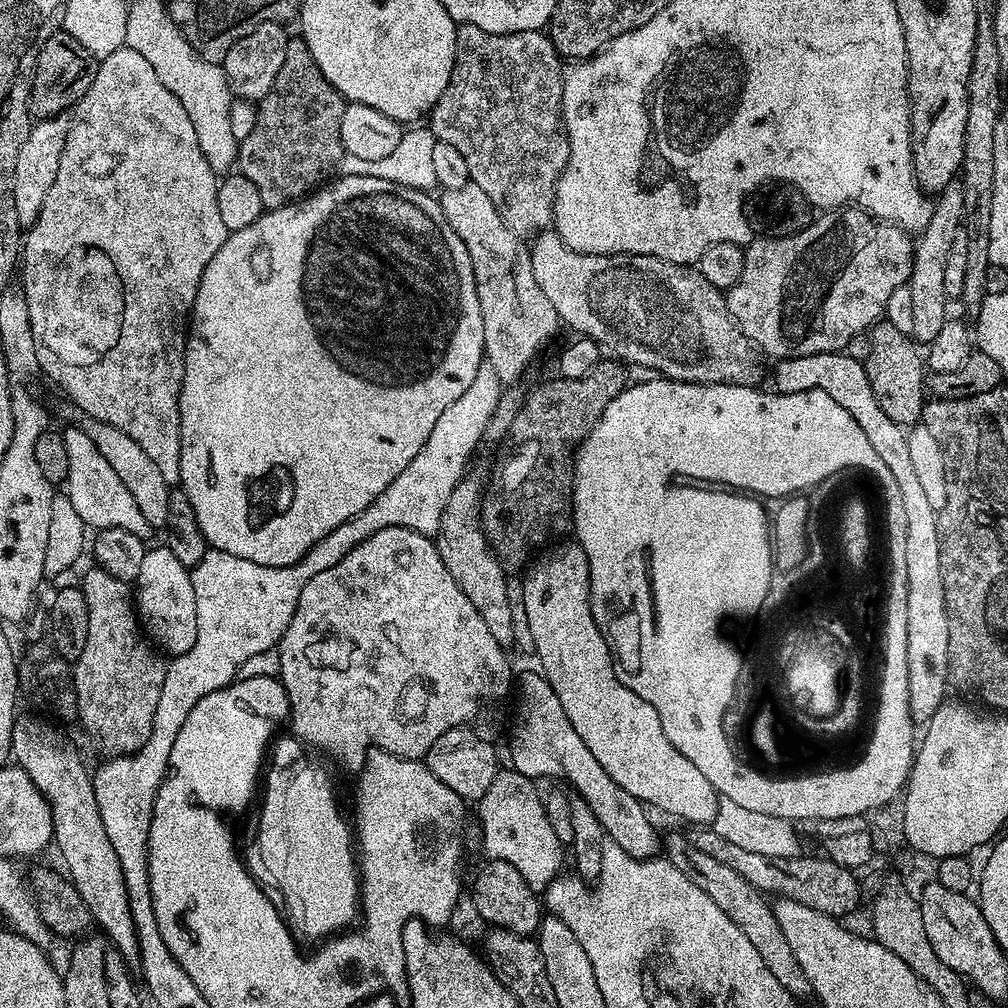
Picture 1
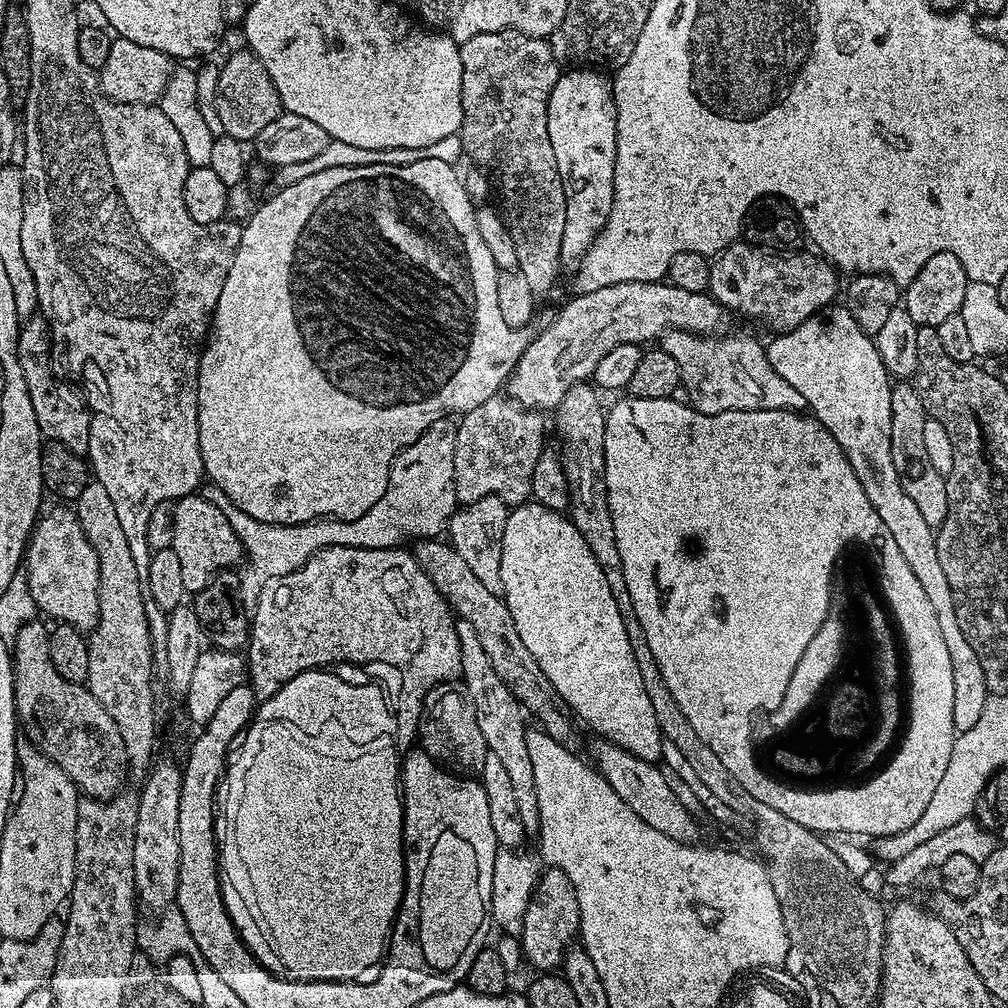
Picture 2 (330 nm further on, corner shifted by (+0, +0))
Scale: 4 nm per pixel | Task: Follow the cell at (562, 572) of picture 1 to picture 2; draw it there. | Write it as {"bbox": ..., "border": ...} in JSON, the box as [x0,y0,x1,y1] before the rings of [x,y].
{"bbox":[502,502,665,761],"border":[[[535,502],[517,504],[509,511],[506,530],[502,534],[502,586],[504,587],[503,598],[510,610],[510,618],[514,618],[514,630],[518,630],[518,638],[522,638],[526,650],[530,650],[533,662],[540,667],[542,674],[546,674],[550,686],[554,686],[554,690],[568,705],[571,715],[577,721],[585,720],[596,731],[597,737],[614,742],[622,746],[622,750],[643,760],[659,761],[663,754],[662,744],[665,739],[660,732],[658,718],[654,718],[654,706],[646,694],[646,682],[642,682],[642,670],[638,670],[634,650],[630,650],[630,634],[626,634],[626,622],[622,622],[622,614],[618,614],[618,602],[614,602],[614,594],[610,594],[610,586],[606,582],[606,574],[602,574],[602,566],[598,566],[590,546],[586,546],[586,538],[578,534],[578,530],[564,512],[556,512]]]}

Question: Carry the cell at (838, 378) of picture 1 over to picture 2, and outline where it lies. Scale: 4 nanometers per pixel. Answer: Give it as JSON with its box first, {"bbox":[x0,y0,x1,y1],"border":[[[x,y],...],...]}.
{"bbox":[766,306,990,733],"border":[[[846,306],[836,307],[823,308],[821,312],[815,312],[810,318],[806,318],[806,322],[802,322],[802,326],[794,326],[794,330],[773,335],[771,337],[773,340],[767,341],[766,344],[770,366],[774,366],[774,370],[778,370],[778,375],[781,378],[786,378],[786,382],[790,382],[790,386],[794,386],[794,390],[798,390],[798,394],[802,394],[802,398],[806,398],[811,415],[819,420],[823,428],[830,430],[830,434],[838,442],[838,446],[842,446],[850,466],[854,466],[854,474],[858,474],[858,482],[862,482],[862,490],[866,490],[866,498],[870,498],[870,506],[874,506],[874,510],[878,510],[878,518],[882,518],[882,522],[886,522],[886,527],[890,529],[890,534],[894,534],[894,542],[898,542],[898,550],[902,550],[902,555],[906,558],[910,570],[914,570],[922,590],[926,590],[926,594],[930,597],[930,602],[934,606],[934,614],[938,617],[938,627],[941,628],[942,638],[946,641],[946,651],[950,654],[950,666],[954,670],[954,726],[957,733],[962,733],[970,730],[970,726],[974,726],[974,722],[978,722],[978,717],[982,715],[982,706],[986,706],[990,695],[986,686],[986,678],[982,675],[982,662],[978,662],[978,654],[974,654],[974,646],[970,646],[970,642],[966,642],[966,634],[962,634],[962,626],[958,626],[958,618],[954,610],[954,594],[950,594],[950,582],[946,582],[946,574],[942,571],[941,564],[938,563],[935,531],[930,526],[926,526],[926,521],[923,520],[915,502],[907,496],[906,490],[902,490],[902,482],[898,482],[898,470],[894,470],[894,458],[890,458],[890,394],[893,386],[890,373],[886,370],[886,366],[878,354],[875,339],[863,332],[862,327],[858,326],[858,322],[854,320],[854,315]]]}

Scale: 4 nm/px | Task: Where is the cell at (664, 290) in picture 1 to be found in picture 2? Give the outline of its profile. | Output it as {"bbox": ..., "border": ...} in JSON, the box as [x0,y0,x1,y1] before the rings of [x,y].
{"bbox":[662,330,808,416],"border":[[[669,330],[662,337],[662,347],[666,354],[670,354],[678,362],[678,370],[680,371],[680,383],[684,384],[687,390],[690,390],[690,405],[696,411],[702,414],[710,414],[717,416],[726,410],[782,410],[789,409],[793,412],[803,413],[808,408],[806,398],[802,398],[802,394],[798,394],[798,390],[794,390],[794,386],[790,386],[790,382],[786,382],[786,378],[778,375],[778,370],[774,370],[774,366],[770,366],[770,358],[763,343],[759,344],[752,336],[724,336],[725,334],[713,334],[710,336],[697,336],[694,332],[682,332],[679,330]]]}

